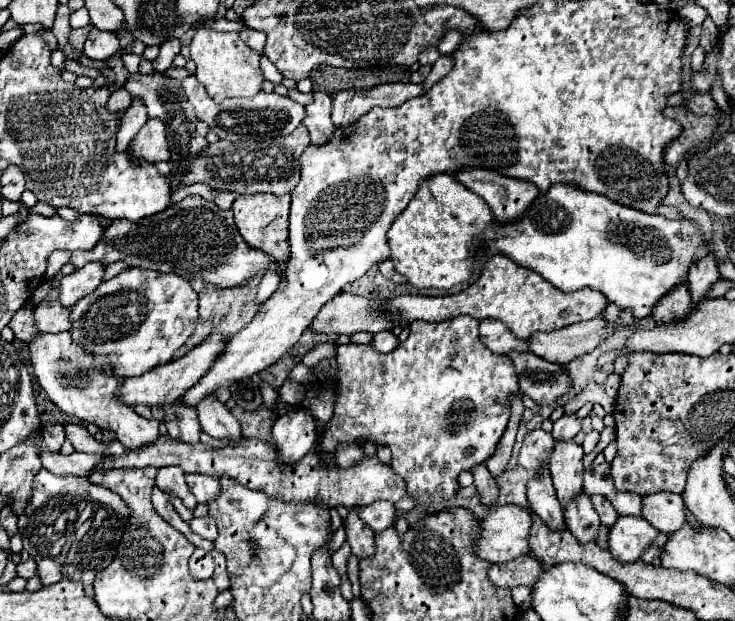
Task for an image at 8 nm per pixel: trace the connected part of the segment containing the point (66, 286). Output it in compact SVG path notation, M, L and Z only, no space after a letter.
M87 264L81 270L75 270L69 276L61 278L59 302L65 308L71 308L75 300L91 294L103 282L103 264Z

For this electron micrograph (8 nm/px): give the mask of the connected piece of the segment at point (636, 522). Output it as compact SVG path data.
M621 516L615 522L615 528L609 530L609 552L619 562L635 562L651 548L657 534L657 528L651 528L645 518Z

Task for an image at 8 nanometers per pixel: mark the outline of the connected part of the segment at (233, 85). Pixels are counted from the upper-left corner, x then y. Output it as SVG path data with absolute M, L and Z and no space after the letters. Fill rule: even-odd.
M201 30L193 36L191 42L191 60L197 64L197 80L205 86L207 94L213 100L225 98L239 98L239 96L255 96L261 92L263 72L259 52L253 52L235 32L213 32Z

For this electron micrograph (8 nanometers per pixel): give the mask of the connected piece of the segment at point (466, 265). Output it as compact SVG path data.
M437 174L431 180L421 184L417 196L409 202L407 210L395 218L391 230L387 232L387 240L391 246L391 260L395 264L395 270L407 276L409 284L417 288L449 290L453 286L459 286L473 276L471 270L481 256L481 248L473 244L473 238L481 242L483 232L493 224L495 224L495 218L493 218L491 208L477 194L473 194L461 182L455 182L453 176Z

